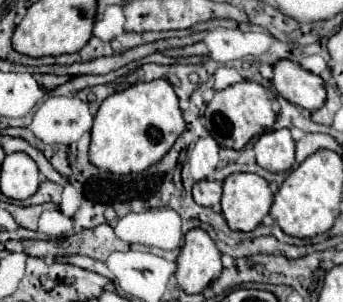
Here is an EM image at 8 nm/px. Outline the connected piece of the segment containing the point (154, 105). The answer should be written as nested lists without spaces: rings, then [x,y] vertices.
[[[165,79],[135,83],[135,87],[117,91],[101,103],[91,129],[89,159],[95,167],[117,175],[137,173],[157,163],[173,147],[183,129],[185,121],[171,83]]]

